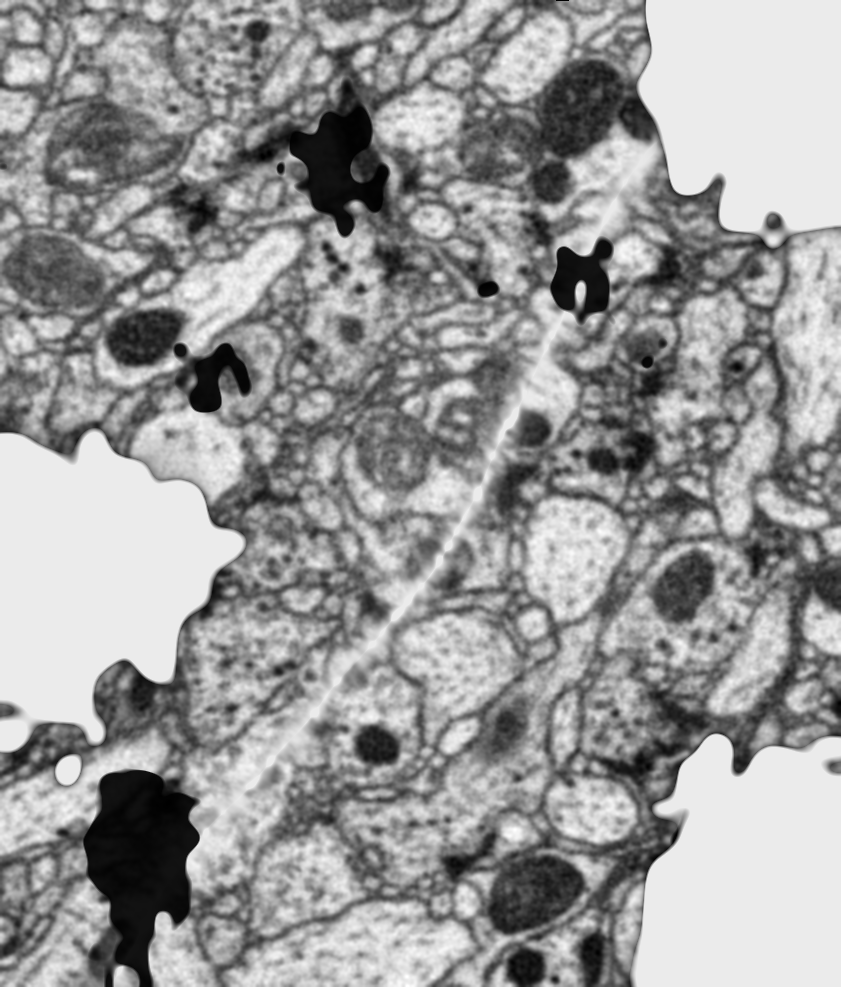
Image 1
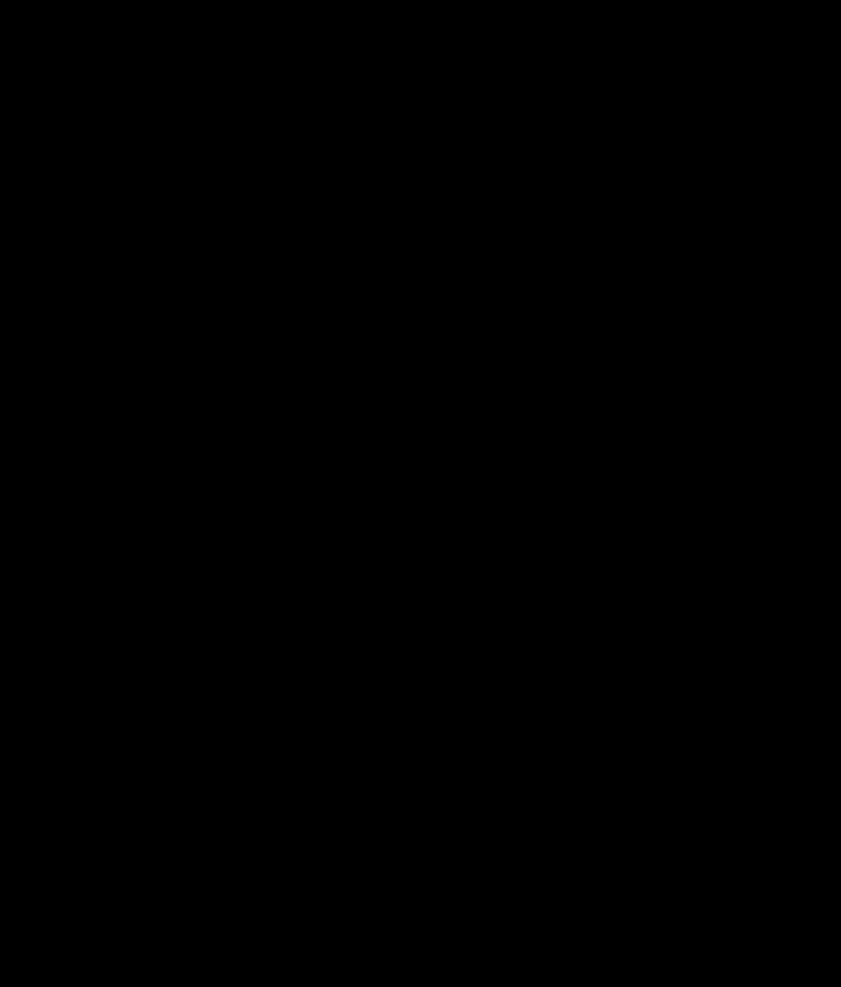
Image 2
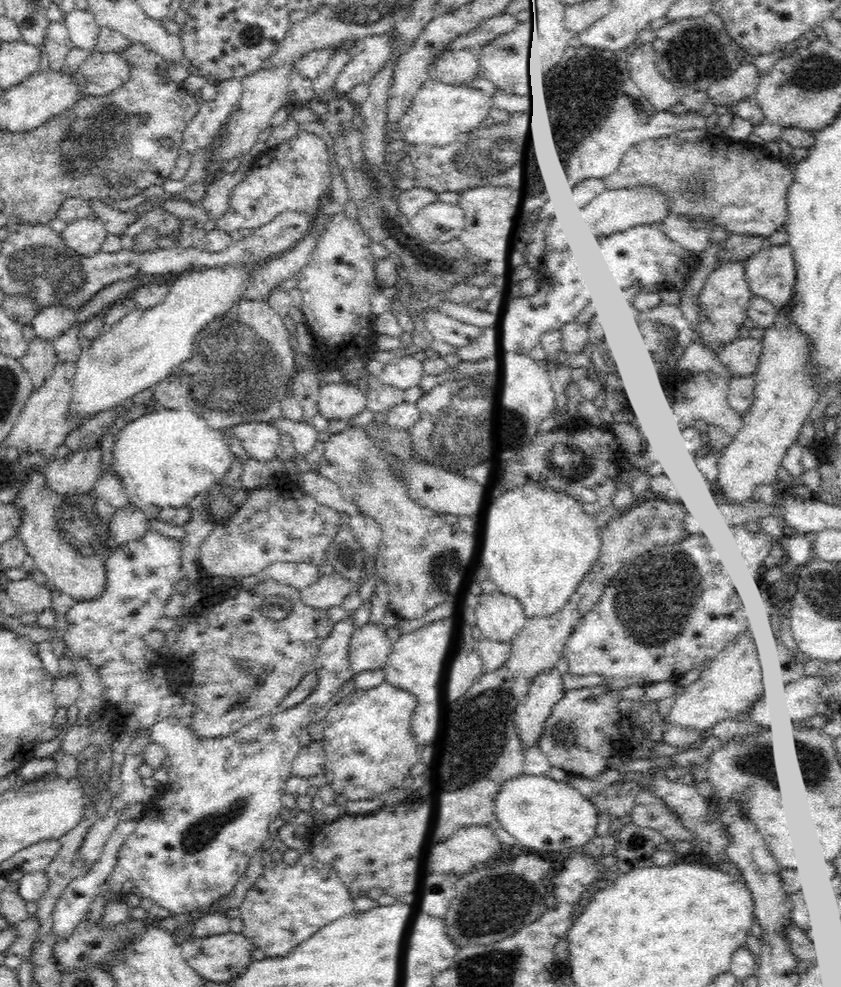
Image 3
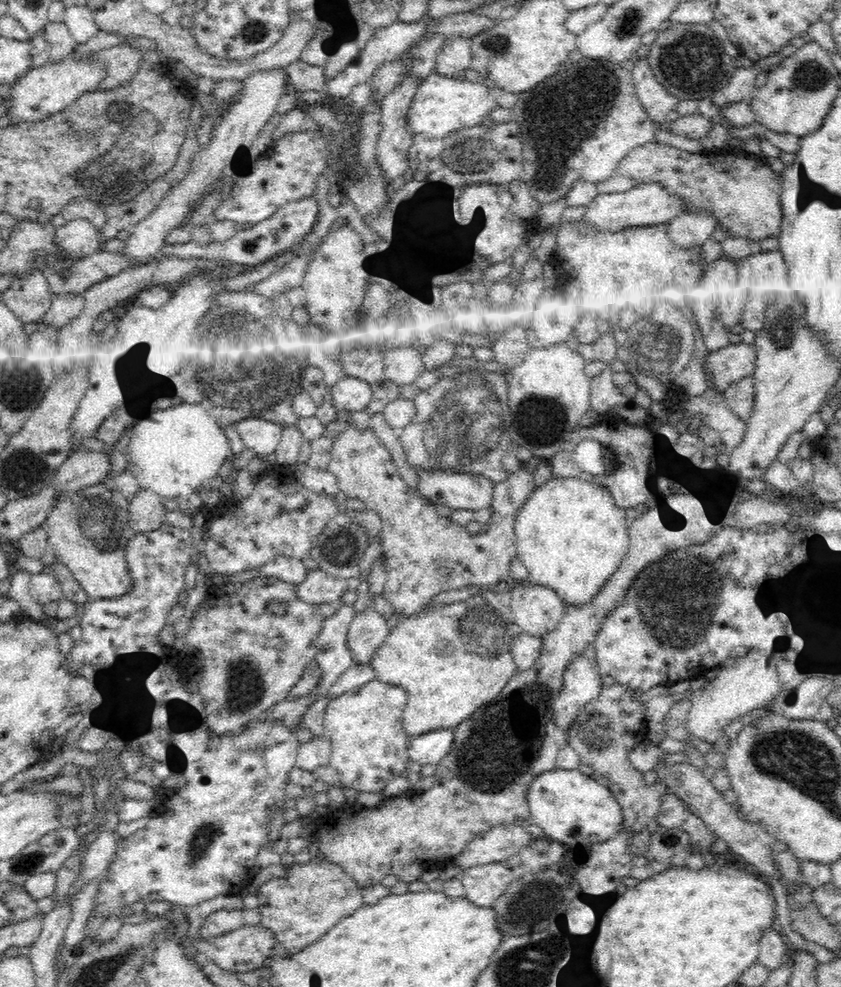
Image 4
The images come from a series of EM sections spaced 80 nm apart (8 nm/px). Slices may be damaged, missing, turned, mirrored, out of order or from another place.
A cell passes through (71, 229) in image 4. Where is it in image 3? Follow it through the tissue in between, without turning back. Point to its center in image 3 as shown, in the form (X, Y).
(86, 237)

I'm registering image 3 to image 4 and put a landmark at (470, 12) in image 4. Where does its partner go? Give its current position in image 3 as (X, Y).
(475, 16)

